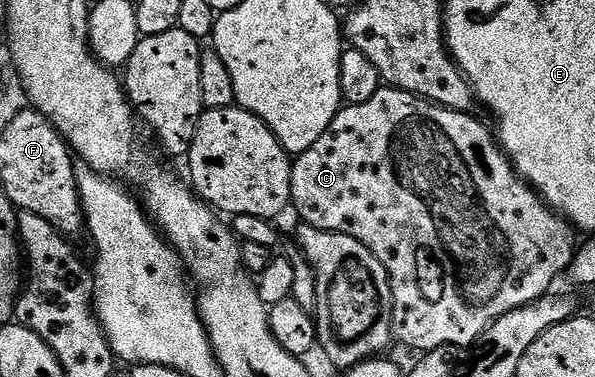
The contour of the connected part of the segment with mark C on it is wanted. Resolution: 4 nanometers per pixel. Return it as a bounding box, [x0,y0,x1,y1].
[290,85,577,353]

